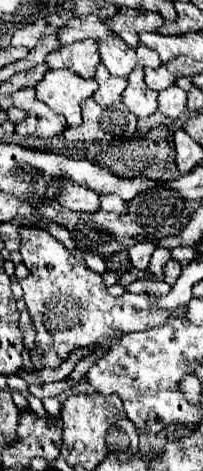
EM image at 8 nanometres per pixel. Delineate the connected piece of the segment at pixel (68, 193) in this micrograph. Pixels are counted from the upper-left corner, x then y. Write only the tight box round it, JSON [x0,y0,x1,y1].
[49,182,101,212]

